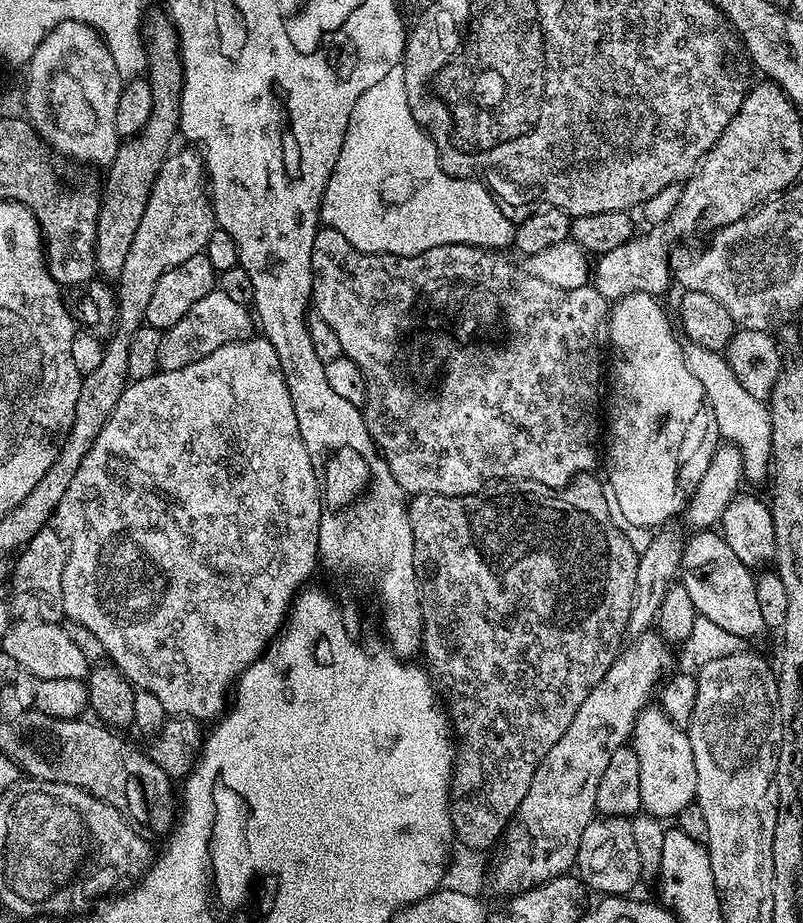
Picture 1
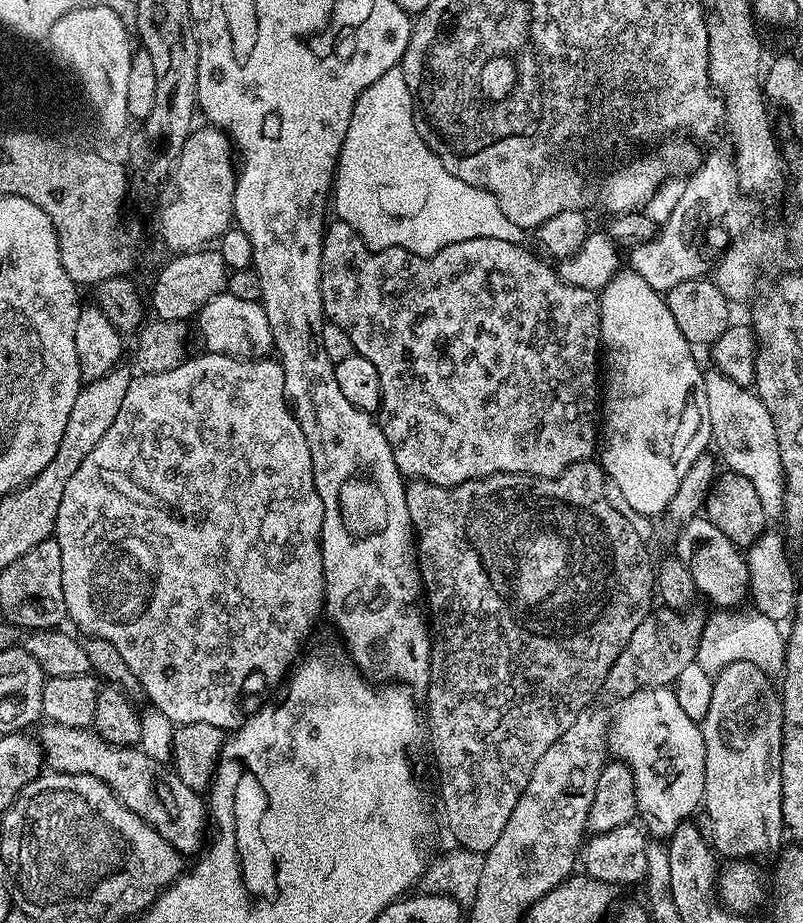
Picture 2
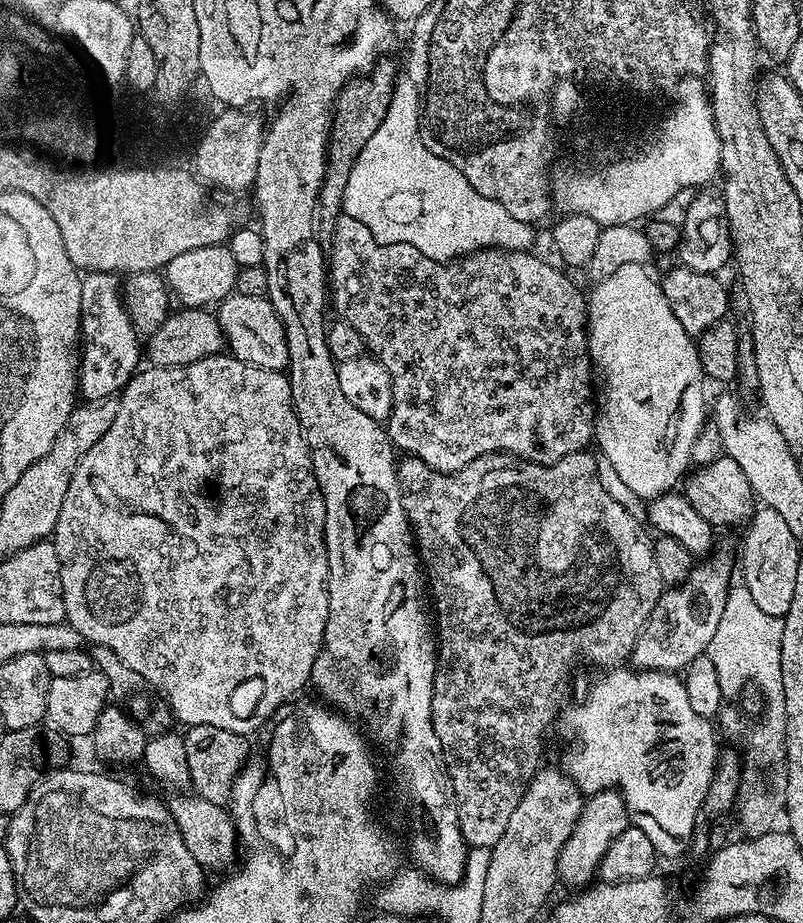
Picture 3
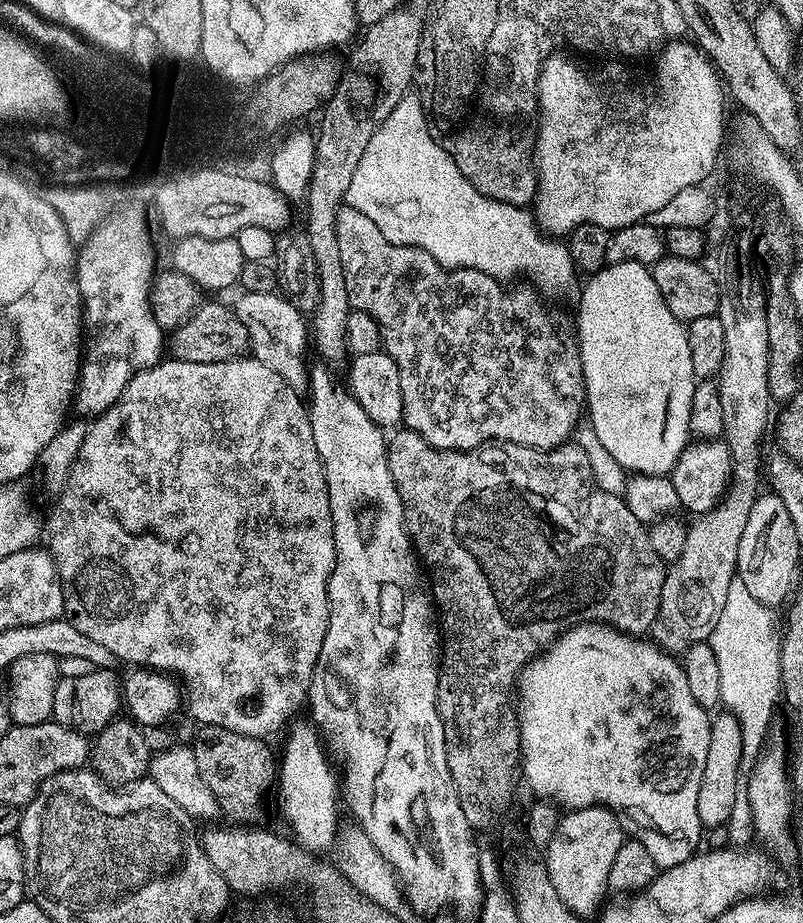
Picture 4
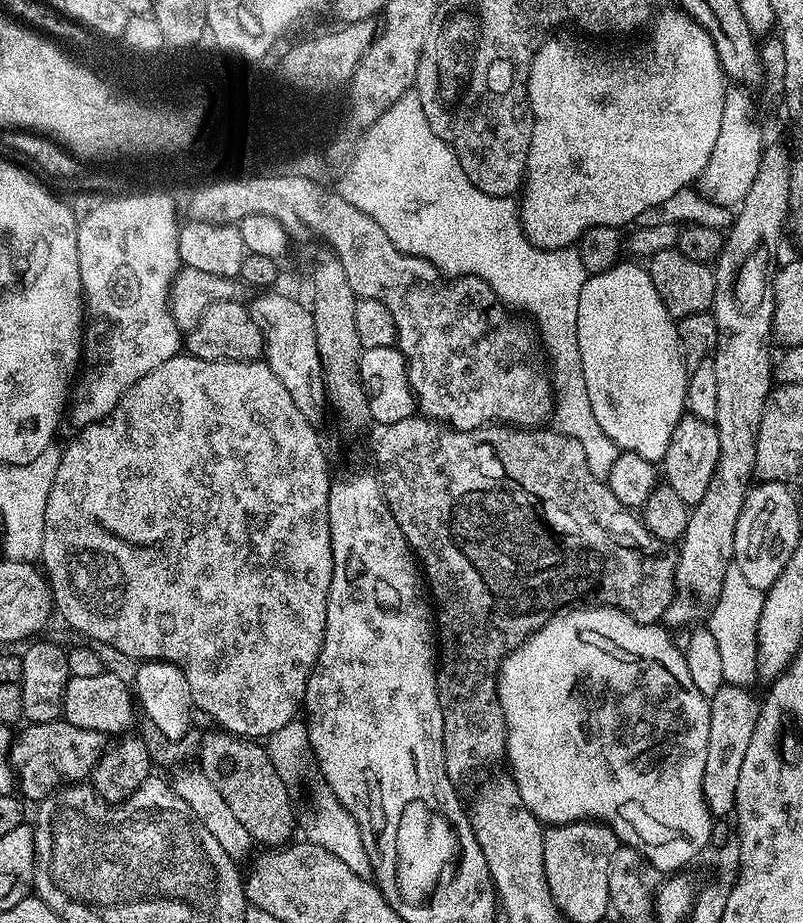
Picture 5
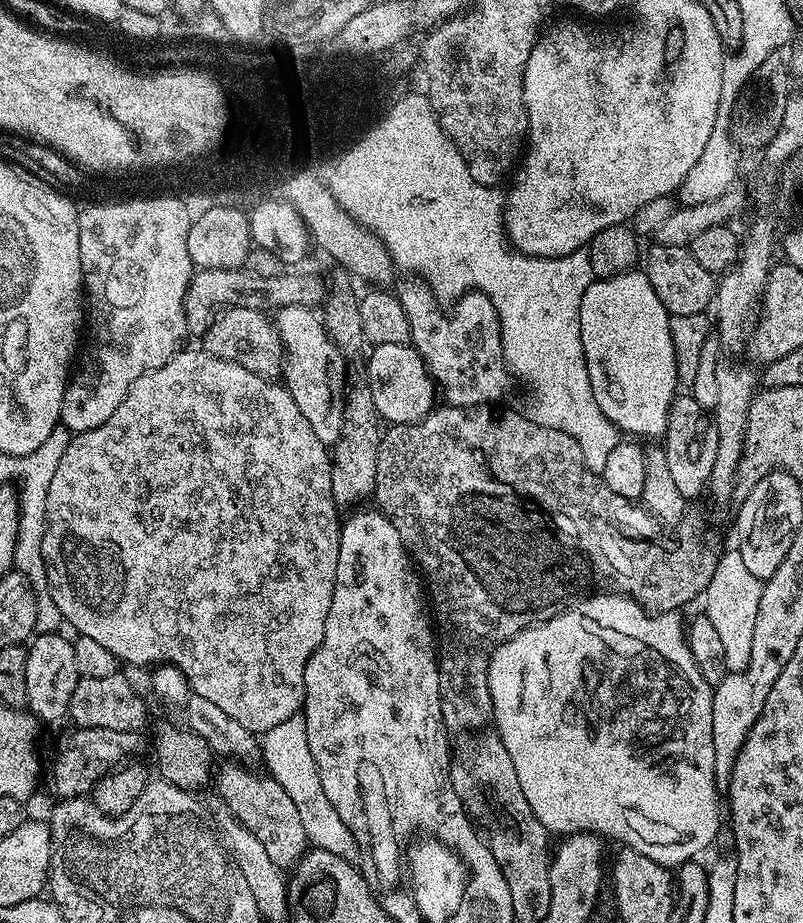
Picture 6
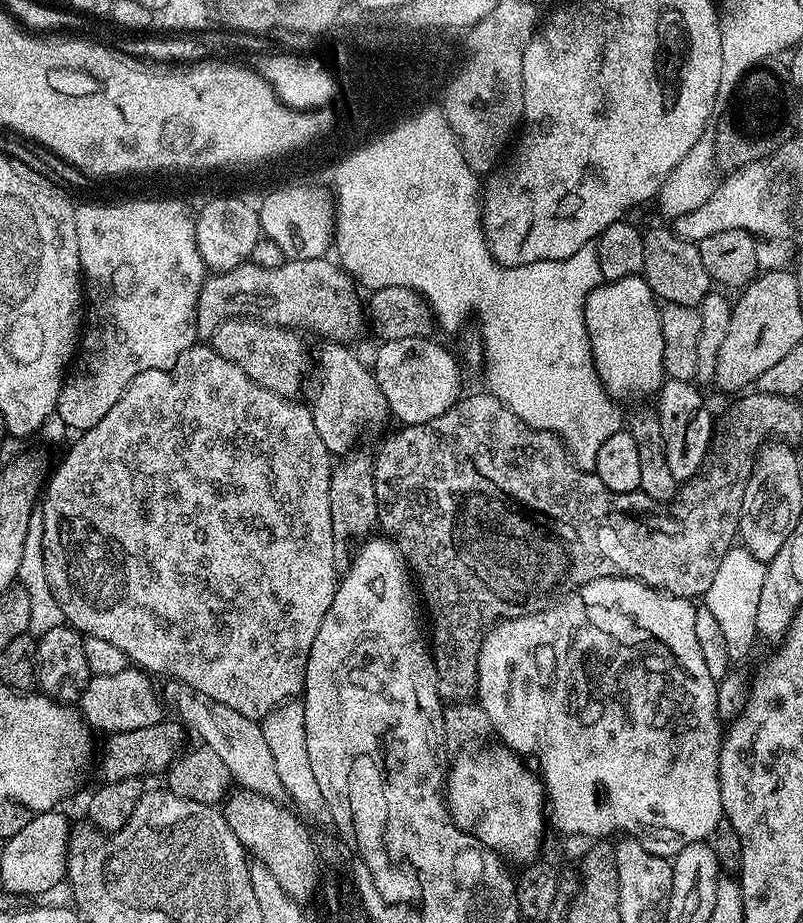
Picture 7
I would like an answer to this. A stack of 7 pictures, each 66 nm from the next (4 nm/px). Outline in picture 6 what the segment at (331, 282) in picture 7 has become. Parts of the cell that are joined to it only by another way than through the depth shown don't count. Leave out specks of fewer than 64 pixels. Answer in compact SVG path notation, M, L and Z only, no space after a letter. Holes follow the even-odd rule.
M201 268L193 271L192 281L186 290L184 299L184 313L188 336L202 338L206 330L212 325L218 313L225 308L259 308L261 310L279 310L299 304L303 306L316 306L323 301L326 295L325 285L320 285L316 276L288 276L281 274L274 278L258 278L258 274L250 274L243 268L230 270L210 270Z

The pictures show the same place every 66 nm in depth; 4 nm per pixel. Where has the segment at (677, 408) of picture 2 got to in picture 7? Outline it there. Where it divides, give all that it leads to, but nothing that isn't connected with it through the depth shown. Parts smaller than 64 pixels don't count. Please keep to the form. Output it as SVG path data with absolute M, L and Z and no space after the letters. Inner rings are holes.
M643 275L602 282L586 298L584 317L594 366L613 401L655 397L664 383L661 305Z

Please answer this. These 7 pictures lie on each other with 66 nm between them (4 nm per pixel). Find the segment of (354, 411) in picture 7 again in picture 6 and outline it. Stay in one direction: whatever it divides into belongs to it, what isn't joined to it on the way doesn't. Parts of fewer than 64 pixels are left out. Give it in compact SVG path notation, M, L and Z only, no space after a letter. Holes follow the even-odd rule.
M291 304L275 313L276 332L285 348L282 383L288 389L290 398L294 398L298 410L302 410L306 422L310 422L318 442L331 446L338 442L344 421L346 357L328 337L323 319L312 312L315 311L311 307Z

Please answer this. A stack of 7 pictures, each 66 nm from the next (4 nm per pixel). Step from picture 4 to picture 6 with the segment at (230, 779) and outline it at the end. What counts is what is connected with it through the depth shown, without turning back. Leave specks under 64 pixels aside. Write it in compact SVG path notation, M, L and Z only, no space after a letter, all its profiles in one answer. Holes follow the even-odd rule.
M224 762L221 768L219 765L215 769L214 787L220 791L217 792L219 799L224 800L234 818L262 842L267 857L279 869L291 869L310 847L306 830L302 830L302 818L298 815L298 809L294 807L290 794L278 786L274 777L243 766L240 762Z

